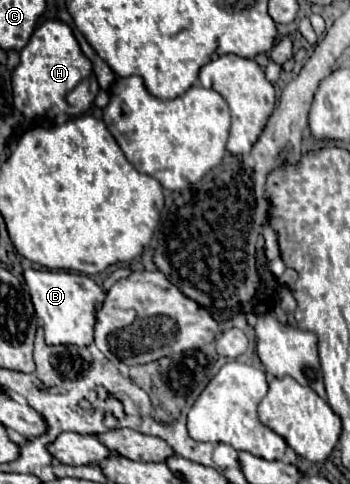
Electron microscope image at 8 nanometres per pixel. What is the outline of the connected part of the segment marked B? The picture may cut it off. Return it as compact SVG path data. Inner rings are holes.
M29 268L23 272L23 278L29 286L29 296L35 306L35 312L43 320L47 344L89 346L93 342L95 310L103 302L105 292L89 276L75 274L75 272L53 272L53 270Z

